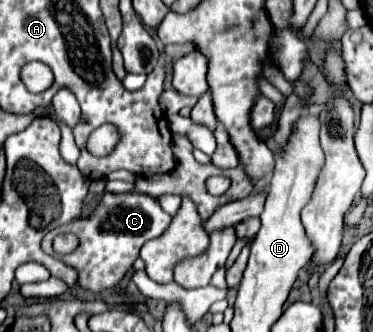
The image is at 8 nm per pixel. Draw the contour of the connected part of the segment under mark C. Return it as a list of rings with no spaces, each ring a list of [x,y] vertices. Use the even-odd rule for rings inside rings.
[[[105,192],[105,196],[101,198],[99,206],[93,210],[91,216],[77,218],[69,224],[49,232],[43,238],[41,248],[49,256],[53,256],[53,258],[61,260],[63,264],[77,270],[77,282],[75,284],[79,288],[93,292],[93,294],[99,294],[107,288],[115,288],[123,280],[123,276],[133,268],[133,262],[139,258],[141,246],[147,240],[161,236],[169,224],[171,224],[171,216],[161,210],[161,206],[155,198],[141,194],[141,192],[127,192],[127,194]],[[59,232],[71,232],[71,234],[79,236],[81,244],[73,254],[61,256],[61,254],[53,252],[51,240]]]

